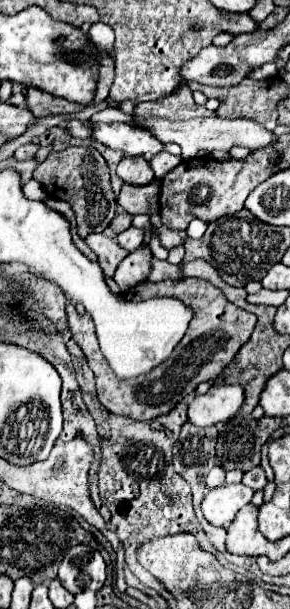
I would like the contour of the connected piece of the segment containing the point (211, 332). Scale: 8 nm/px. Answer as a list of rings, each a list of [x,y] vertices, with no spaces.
[[[182,278],[182,280],[162,280],[162,282],[142,282],[134,286],[132,290],[122,294],[124,300],[144,300],[154,296],[174,296],[182,300],[186,306],[192,308],[194,316],[190,320],[190,328],[186,330],[186,336],[180,340],[180,344],[174,348],[170,360],[162,362],[154,372],[148,372],[146,376],[136,376],[134,380],[122,380],[110,372],[110,366],[106,364],[106,358],[102,356],[94,332],[94,322],[90,320],[90,314],[80,316],[72,302],[66,302],[66,318],[72,332],[72,338],[84,352],[90,370],[96,376],[96,390],[98,400],[106,410],[112,414],[122,414],[134,420],[154,420],[156,416],[168,414],[186,394],[194,392],[200,382],[208,382],[218,378],[218,374],[234,360],[242,344],[250,338],[256,316],[240,310],[232,302],[226,300],[226,296],[212,286],[206,280],[198,278]]]

